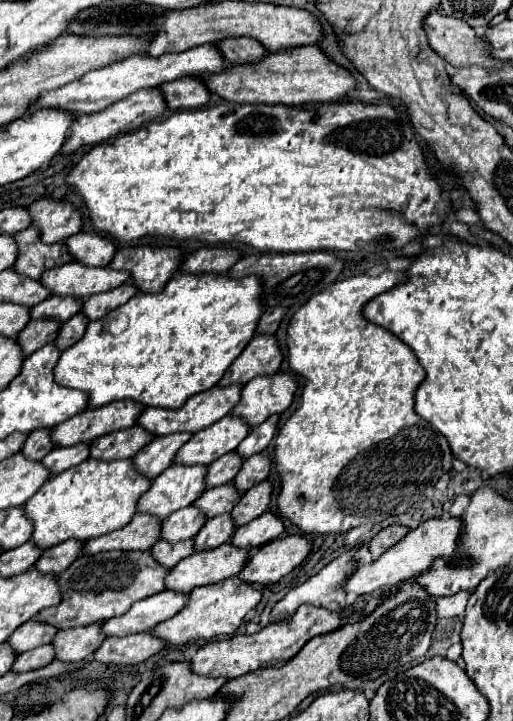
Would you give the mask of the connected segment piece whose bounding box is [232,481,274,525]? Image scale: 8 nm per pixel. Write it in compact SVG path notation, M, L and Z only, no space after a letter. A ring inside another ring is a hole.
M262 481L256 487L248 489L240 503L232 509L232 517L236 519L236 525L246 525L252 519L256 519L260 513L264 513L270 505L274 485L270 481Z

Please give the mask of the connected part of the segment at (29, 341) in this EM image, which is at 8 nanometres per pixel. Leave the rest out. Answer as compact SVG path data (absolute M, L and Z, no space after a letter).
M42 319L42 321L30 321L24 331L18 335L18 343L24 351L24 355L32 355L34 351L42 349L44 345L52 343L58 337L60 321L54 319Z

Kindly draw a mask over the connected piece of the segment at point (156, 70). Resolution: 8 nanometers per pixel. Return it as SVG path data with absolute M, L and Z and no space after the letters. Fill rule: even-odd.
M204 43L198 47L192 47L184 53L168 53L162 57L142 57L142 55L130 55L128 59L120 59L108 67L90 71L84 75L84 79L76 79L68 83L66 87L60 87L58 91L44 91L36 99L36 105L28 109L28 113L44 109L44 107L56 107L62 111L70 111L76 115L88 115L106 109L108 105L132 95L138 89L148 89L148 87L158 87L160 83L168 83L170 79L180 79L186 77L194 71L222 71L226 67L226 61L216 55L216 45Z

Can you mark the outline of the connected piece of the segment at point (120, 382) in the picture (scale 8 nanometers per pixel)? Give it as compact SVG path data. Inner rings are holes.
M178 271L168 281L164 291L138 293L124 307L110 311L104 319L90 321L84 337L62 353L54 375L60 385L86 391L90 395L88 407L100 407L120 399L134 399L144 403L146 407L178 409L186 403L188 397L210 389L222 379L232 361L254 337L262 309L262 283L256 275L232 279L228 275L194 275ZM122 313L128 317L128 327L122 333L114 335L110 331L110 325Z

